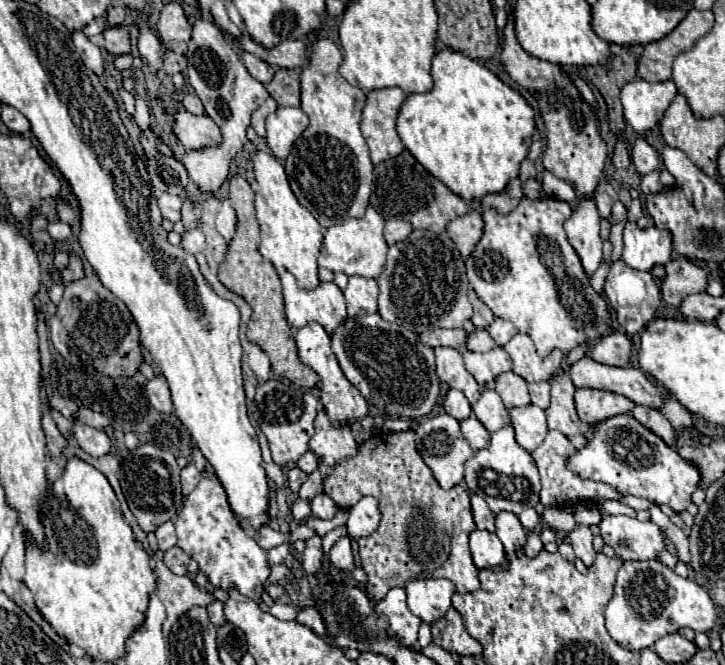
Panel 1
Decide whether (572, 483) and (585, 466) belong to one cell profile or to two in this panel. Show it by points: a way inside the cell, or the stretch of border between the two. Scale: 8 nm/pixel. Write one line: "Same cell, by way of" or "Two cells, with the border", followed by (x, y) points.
Two cells, with the border (577, 451), (568, 461), (569, 469), (572, 472), (585, 479), (609, 484), (623, 495)

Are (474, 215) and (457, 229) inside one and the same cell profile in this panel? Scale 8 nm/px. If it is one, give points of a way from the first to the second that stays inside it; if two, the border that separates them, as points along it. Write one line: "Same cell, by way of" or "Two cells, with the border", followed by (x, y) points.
Same cell, by way of (466, 223)

